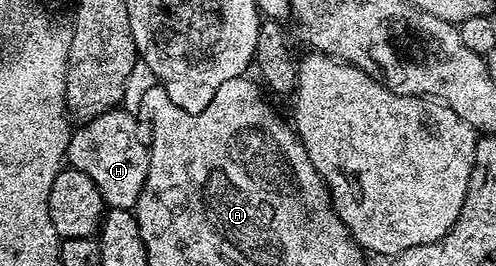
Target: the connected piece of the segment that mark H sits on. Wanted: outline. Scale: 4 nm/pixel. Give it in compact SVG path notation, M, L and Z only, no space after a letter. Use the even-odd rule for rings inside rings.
M126 107L110 109L75 128L66 148L69 168L84 171L100 191L111 209L133 210L144 191L148 179L150 151L144 133L138 130L138 121Z

